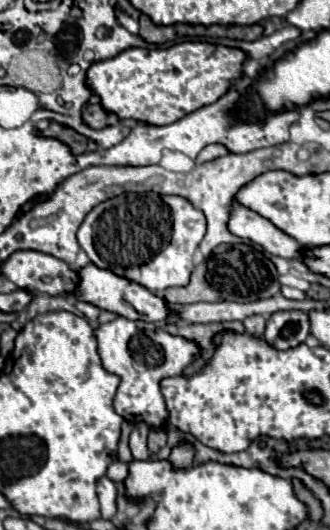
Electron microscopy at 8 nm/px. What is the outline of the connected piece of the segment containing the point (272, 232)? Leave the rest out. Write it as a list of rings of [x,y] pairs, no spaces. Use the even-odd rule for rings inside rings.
[[[234,205],[234,215],[230,215],[230,231],[242,239],[250,239],[262,245],[268,253],[284,259],[302,259],[304,247],[282,229],[274,227],[268,219],[250,211],[242,205]]]

